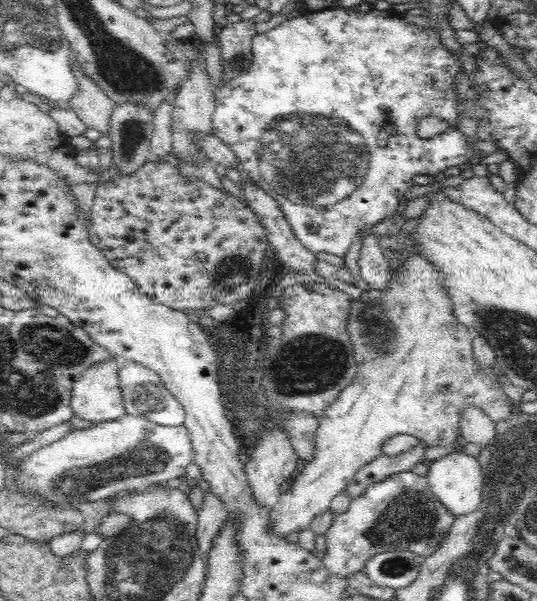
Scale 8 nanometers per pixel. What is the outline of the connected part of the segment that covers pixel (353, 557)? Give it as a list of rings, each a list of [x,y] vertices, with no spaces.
[[[410,470],[397,473],[370,484],[350,502],[346,513],[334,517],[324,533],[326,553],[322,561],[332,574],[347,579],[350,574],[362,572],[365,561],[373,554],[388,550],[411,550],[425,559],[442,544],[455,518],[432,493],[427,476],[418,476]]]

